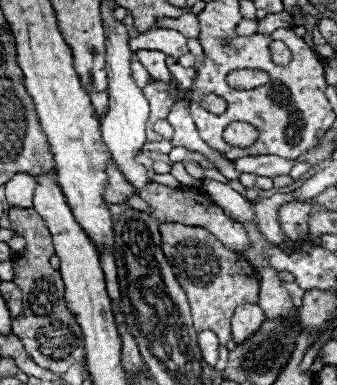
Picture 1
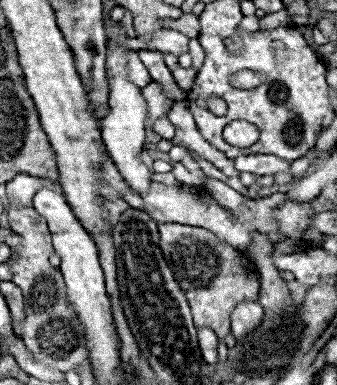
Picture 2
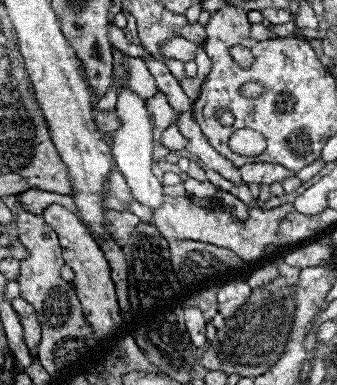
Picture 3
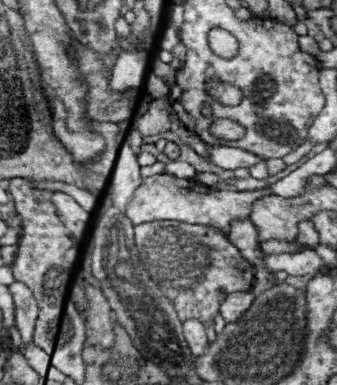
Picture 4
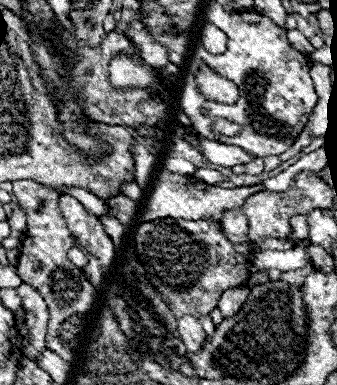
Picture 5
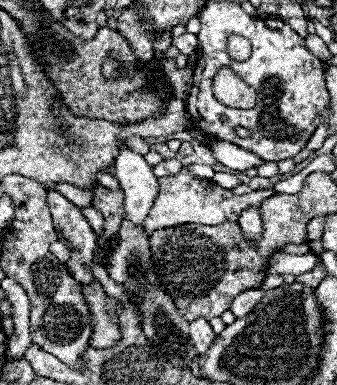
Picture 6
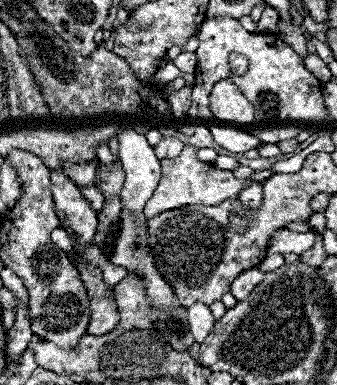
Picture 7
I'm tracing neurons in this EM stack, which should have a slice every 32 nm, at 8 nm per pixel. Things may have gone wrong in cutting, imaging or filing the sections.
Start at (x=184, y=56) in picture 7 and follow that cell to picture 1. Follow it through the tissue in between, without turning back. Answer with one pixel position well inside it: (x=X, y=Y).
(x=167, y=41)

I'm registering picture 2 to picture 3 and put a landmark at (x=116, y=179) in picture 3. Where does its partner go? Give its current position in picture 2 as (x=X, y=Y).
(x=105, y=164)

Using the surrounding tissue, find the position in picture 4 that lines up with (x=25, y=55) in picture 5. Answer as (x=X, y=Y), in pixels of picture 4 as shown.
(x=28, y=55)

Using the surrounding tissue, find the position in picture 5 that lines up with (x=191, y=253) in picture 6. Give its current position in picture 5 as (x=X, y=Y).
(x=172, y=247)

